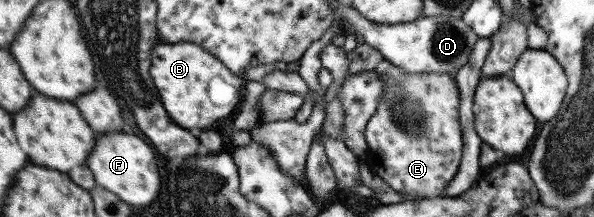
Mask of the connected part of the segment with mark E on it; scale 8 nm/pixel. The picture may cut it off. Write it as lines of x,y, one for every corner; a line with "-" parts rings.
391,62
381,73
384,78
385,95
382,97
376,115
366,126
369,152
366,161
392,189
403,195
415,195
417,199
444,196
444,190
459,174
464,155
464,135
460,119
460,87
454,73
433,75
406,73

